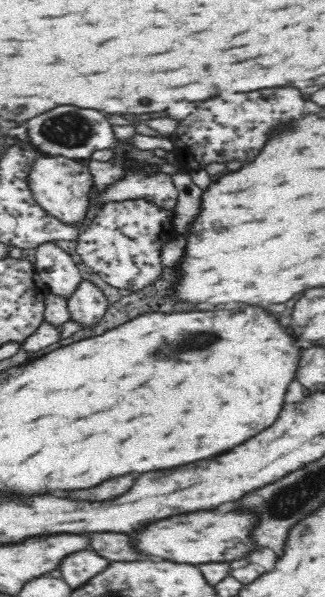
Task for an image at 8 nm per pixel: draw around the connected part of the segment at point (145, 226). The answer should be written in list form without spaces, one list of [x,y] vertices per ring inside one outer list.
[[[107,201],[79,235],[77,255],[111,287],[127,289],[131,293],[139,289],[143,291],[143,287],[151,285],[163,275],[161,249],[171,237],[177,237],[171,219],[173,213],[159,209],[149,201]]]

